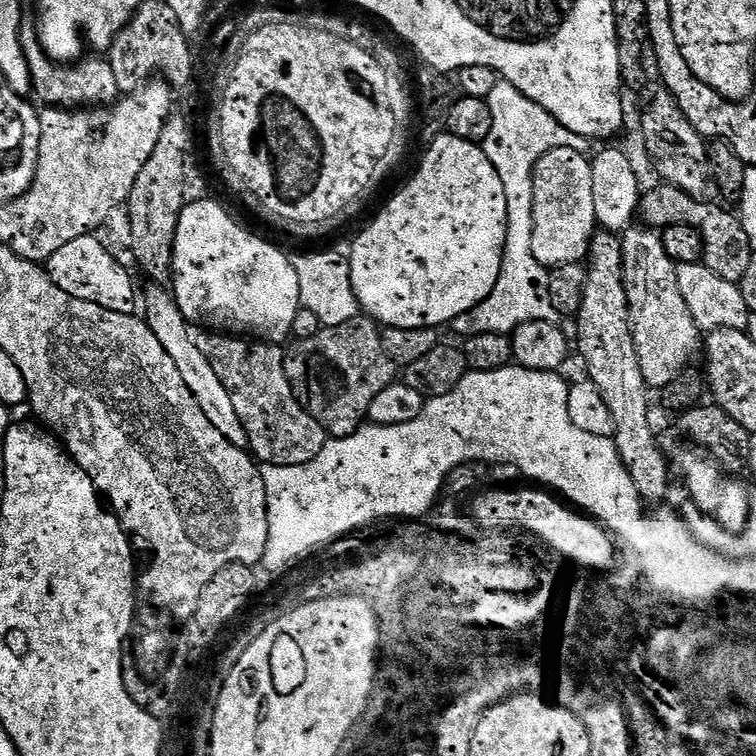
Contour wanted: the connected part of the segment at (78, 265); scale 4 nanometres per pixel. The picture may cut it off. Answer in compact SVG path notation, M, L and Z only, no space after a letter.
M95 235L76 238L73 242L62 246L46 261L46 271L54 284L71 297L94 302L95 305L113 310L114 313L134 313L136 285L131 280L131 271L116 262L112 254L98 242Z

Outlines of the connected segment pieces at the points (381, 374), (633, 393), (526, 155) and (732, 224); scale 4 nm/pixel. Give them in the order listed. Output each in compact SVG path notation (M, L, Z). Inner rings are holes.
M361 314L350 322L342 322L342 326L321 327L314 338L296 340L293 348L289 347L285 351L284 369L296 401L308 411L310 418L314 418L324 427L329 437L349 436L361 427L370 410L370 402L374 402L374 397L382 394L382 390L386 390L386 386L397 379L398 368L382 346L381 331L381 325Z
M597 231L588 247L588 281L580 311L574 317L574 348L580 351L588 367L587 379L598 386L602 402L610 410L614 422L614 439L620 461L626 466L640 499L645 502L660 500L668 492L668 460L656 441L652 429L652 416L648 413L650 389L642 378L638 366L638 350L634 346L632 319L626 298L624 263L622 262L621 237L614 232Z
M499 79L487 98L490 106L490 134L486 134L483 150L490 158L490 166L498 170L502 190L506 194L506 246L502 258L502 270L494 290L478 306L466 314L454 318L450 325L460 338L474 334L510 334L526 322L550 322L560 324L562 318L550 302L549 269L534 258L534 170L536 163L550 150L569 148L582 153L589 151L589 137L574 134L562 126L538 102L526 98L510 82Z
M663 182L657 183L657 188L652 188L643 193L640 197L639 219L647 227L653 230L663 230L670 226L682 226L689 224L702 234L704 243L703 263L714 274L726 278L726 282L734 282L740 285L742 278L746 278L746 269L750 266L750 258L754 254L754 249L750 246L750 238L746 230L742 230L742 222L735 211L727 212L724 208L719 208L719 203L699 200L686 190L682 190L673 184Z

